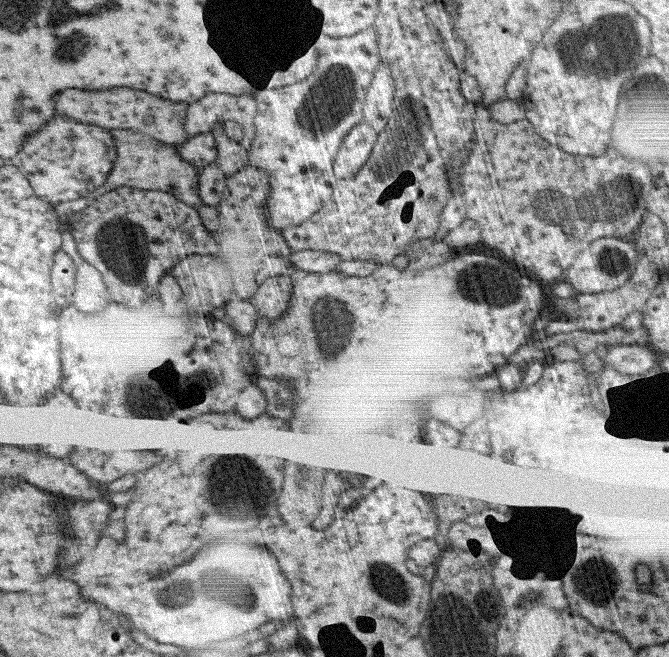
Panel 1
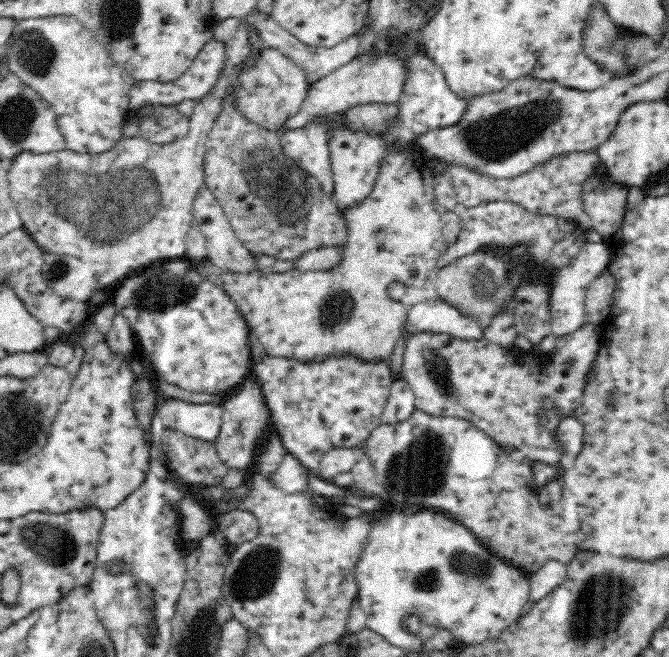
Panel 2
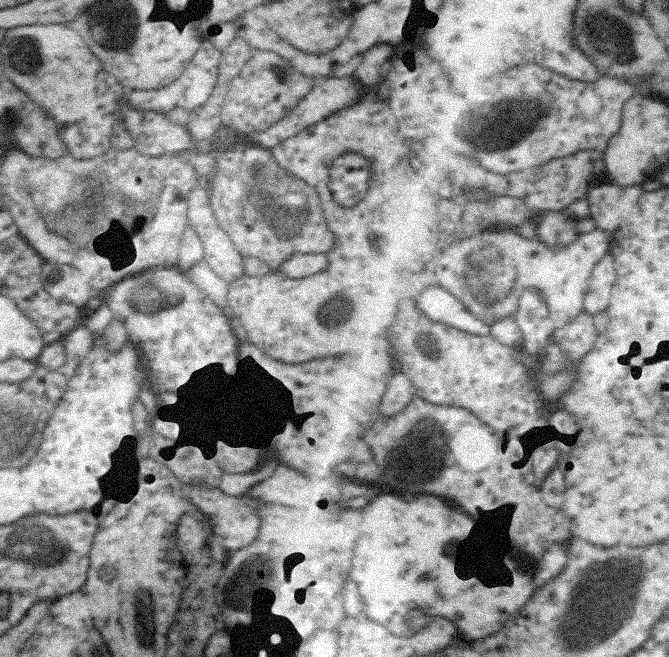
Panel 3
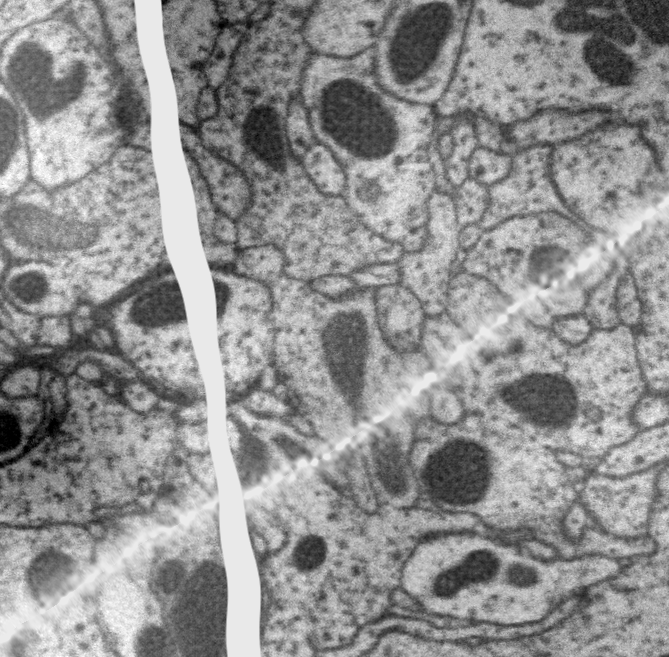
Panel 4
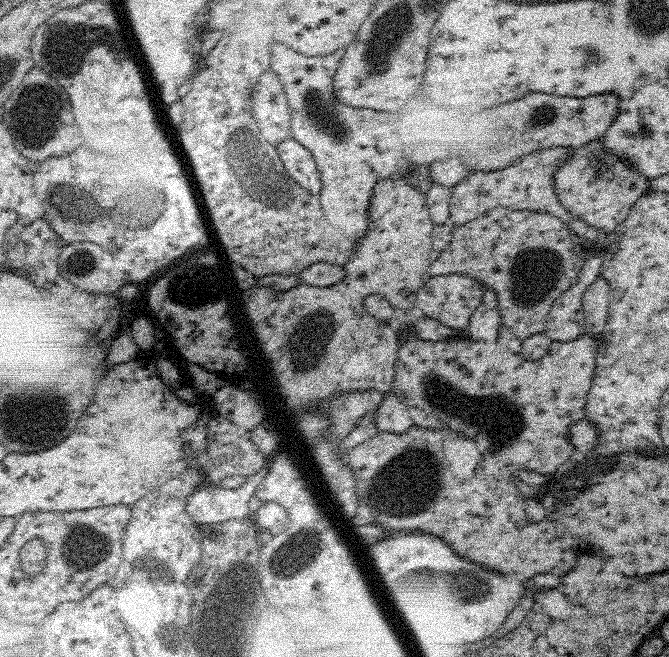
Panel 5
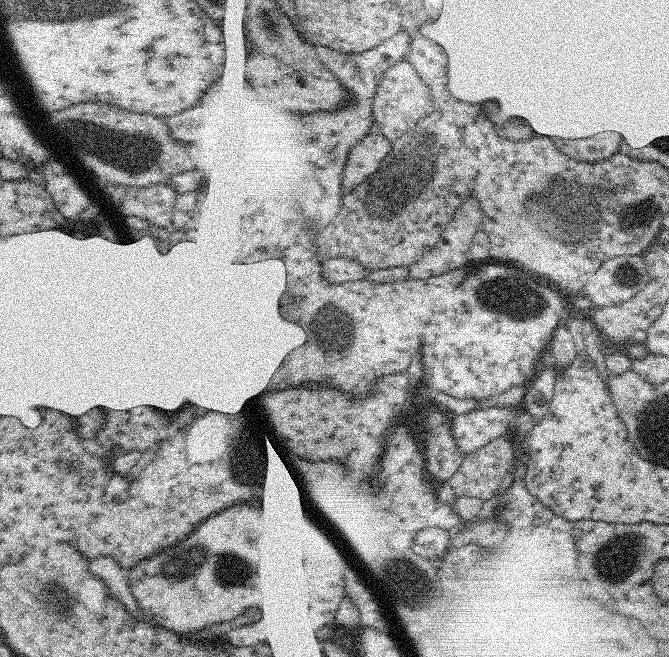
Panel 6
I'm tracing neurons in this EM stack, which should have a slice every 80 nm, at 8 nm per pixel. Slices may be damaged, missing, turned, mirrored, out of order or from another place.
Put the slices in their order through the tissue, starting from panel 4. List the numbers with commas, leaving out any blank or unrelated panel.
4, 1, 5, 6, 2, 3

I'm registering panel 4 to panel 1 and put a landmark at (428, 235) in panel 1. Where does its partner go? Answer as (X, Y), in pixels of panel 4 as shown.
(249, 249)

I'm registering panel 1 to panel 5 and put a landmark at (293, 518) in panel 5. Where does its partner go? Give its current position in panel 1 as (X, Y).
(403, 554)

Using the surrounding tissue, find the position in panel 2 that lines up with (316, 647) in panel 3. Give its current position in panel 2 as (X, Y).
(314, 655)

